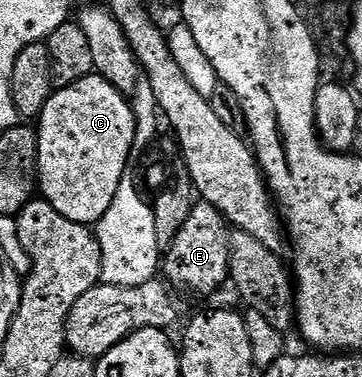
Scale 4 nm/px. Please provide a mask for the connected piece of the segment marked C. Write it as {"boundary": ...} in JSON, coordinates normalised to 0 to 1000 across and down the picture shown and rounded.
{"boundary":[[[257,199],[157,233],[105,313],[105,501],[119,531],[144,541],[160,570],[182,570],[182,581],[204,581],[204,592],[262,599],[293,570],[326,515],[329,488],[356,456],[354,424],[370,416],[373,337],[356,260],[287,204]]]}

